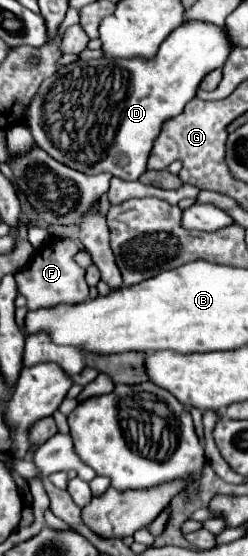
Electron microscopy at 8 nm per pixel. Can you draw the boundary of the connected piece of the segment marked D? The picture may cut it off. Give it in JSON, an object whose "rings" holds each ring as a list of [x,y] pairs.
{"rings":[[[184,21],[176,27],[160,45],[154,59],[88,59],[60,67],[48,77],[28,107],[26,127],[30,129],[36,145],[44,149],[58,163],[78,169],[86,175],[112,173],[124,181],[136,181],[146,171],[146,159],[158,137],[162,123],[178,113],[194,97],[194,89],[206,73],[222,67],[230,51],[232,41],[226,29],[206,21]]]}

